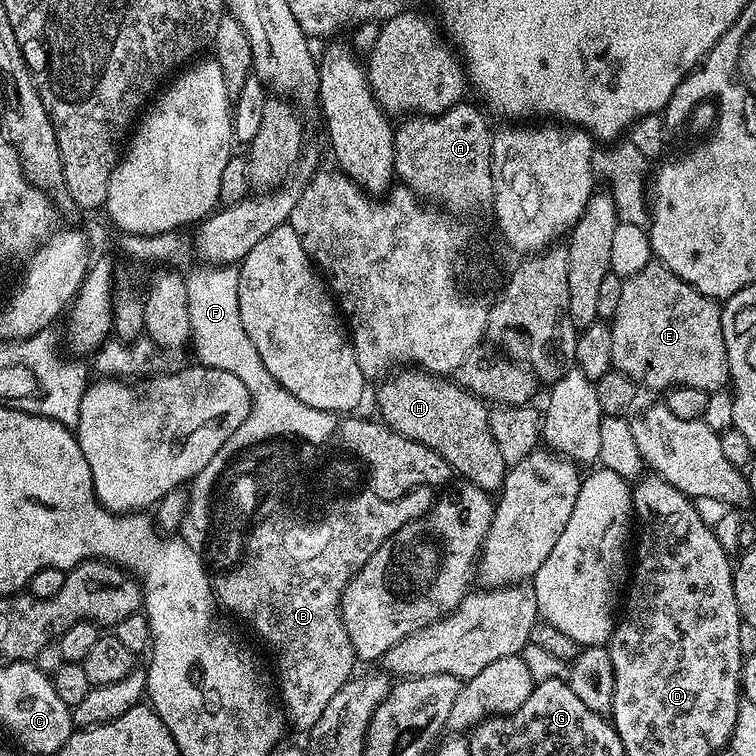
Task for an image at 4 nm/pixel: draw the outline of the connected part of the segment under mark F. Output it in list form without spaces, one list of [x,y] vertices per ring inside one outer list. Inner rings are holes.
[[[232,266],[199,267],[192,273],[187,273],[185,282],[190,304],[191,345],[196,346],[196,352],[200,355],[199,363],[203,367],[226,370],[230,374],[234,374],[234,378],[239,378],[242,386],[246,386],[252,396],[252,409],[246,422],[242,422],[242,426],[238,426],[238,430],[234,430],[234,434],[230,434],[230,438],[226,438],[222,450],[218,450],[218,454],[214,454],[216,460],[220,460],[220,464],[228,468],[245,448],[282,436],[285,433],[304,433],[304,436],[311,437],[311,441],[322,440],[328,436],[328,432],[336,434],[338,430],[337,413],[318,410],[314,406],[306,406],[301,400],[294,398],[294,394],[290,394],[290,390],[286,390],[276,383],[270,370],[266,370],[262,358],[258,358],[258,350],[254,350],[254,342],[250,342],[250,334],[246,334],[246,330],[242,327],[242,314],[238,314],[239,271]]]

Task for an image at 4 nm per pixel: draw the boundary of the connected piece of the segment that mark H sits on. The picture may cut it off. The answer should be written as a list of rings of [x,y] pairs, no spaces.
[[[412,366],[393,371],[379,381],[378,387],[376,404],[380,407],[378,416],[383,423],[398,434],[409,436],[442,454],[457,477],[489,494],[499,493],[510,465],[502,462],[498,442],[494,442],[494,434],[490,434],[490,408],[485,401],[466,391],[455,379]]]

